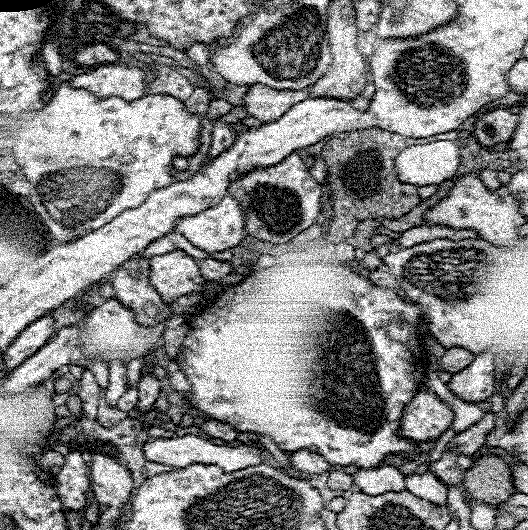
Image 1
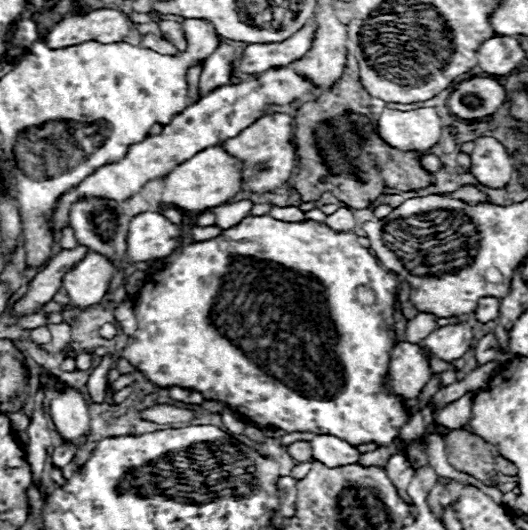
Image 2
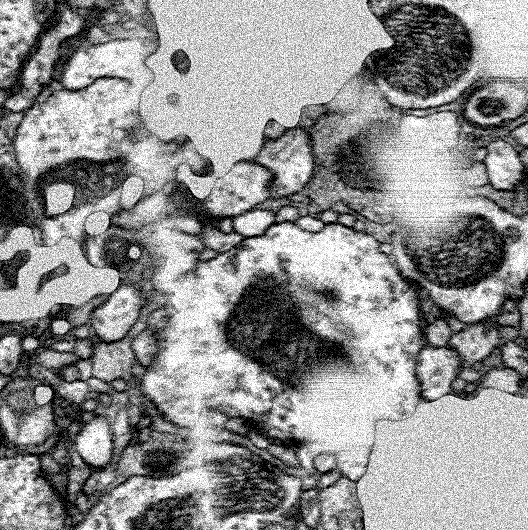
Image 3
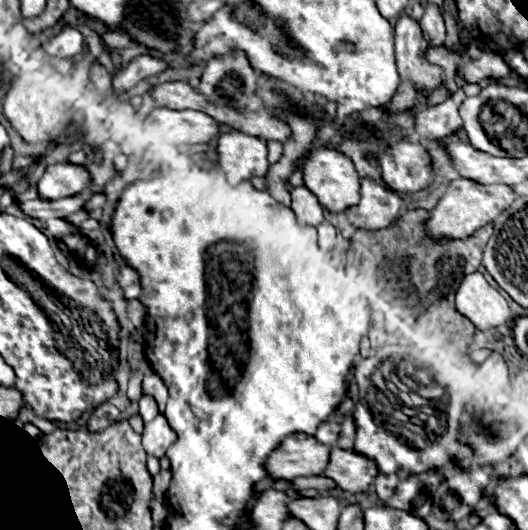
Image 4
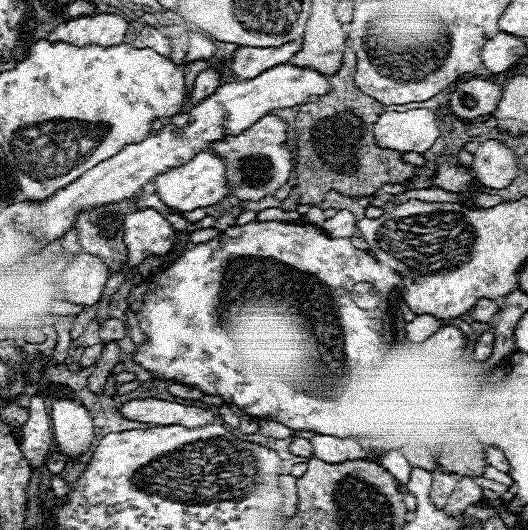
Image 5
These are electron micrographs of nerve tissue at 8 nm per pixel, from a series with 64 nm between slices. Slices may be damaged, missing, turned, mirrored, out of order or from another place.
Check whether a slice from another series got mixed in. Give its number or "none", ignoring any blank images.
none

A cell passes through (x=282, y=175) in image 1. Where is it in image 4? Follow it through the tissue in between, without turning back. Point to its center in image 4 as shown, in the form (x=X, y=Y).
(x=378, y=208)

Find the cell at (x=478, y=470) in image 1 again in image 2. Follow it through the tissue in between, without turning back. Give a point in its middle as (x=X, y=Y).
(x=466, y=452)

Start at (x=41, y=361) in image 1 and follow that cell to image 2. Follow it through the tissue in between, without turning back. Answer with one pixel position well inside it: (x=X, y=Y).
(x=42, y=289)

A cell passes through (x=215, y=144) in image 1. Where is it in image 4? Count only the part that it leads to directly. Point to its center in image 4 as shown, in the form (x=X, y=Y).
(x=439, y=122)

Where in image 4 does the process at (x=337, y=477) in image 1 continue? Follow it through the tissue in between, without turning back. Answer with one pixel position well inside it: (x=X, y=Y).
(x=147, y=409)

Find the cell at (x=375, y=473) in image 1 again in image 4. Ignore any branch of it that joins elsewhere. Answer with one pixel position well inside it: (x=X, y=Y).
(x=156, y=437)

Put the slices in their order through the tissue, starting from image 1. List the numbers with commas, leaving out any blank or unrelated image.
1, 5, 2, 3, 4

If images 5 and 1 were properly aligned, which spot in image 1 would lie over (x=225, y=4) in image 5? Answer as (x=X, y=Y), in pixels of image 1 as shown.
(x=245, y=44)

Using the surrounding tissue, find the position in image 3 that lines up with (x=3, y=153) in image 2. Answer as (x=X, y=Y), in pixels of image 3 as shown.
(x=22, y=191)

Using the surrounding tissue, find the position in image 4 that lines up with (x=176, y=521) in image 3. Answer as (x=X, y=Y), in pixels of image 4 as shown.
(x=35, y=294)

